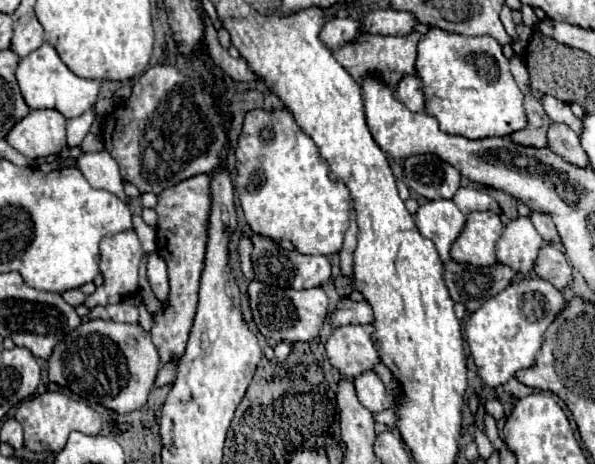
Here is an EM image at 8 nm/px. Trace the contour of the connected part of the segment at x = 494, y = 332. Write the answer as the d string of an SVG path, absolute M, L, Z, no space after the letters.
M522 278L470 314L466 318L466 340L482 382L490 388L498 388L518 370L532 368L542 348L546 328L564 308L566 300L552 284L540 278Z

